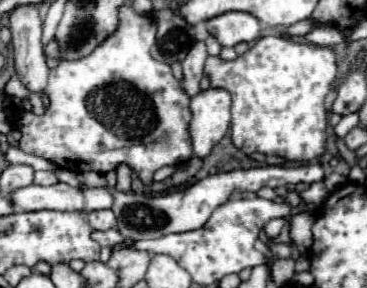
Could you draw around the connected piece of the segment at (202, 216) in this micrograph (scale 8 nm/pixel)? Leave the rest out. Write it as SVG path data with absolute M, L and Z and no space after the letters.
M301 165L301 167L253 167L253 169L235 169L235 171L227 171L227 173L215 173L215 175L207 175L205 179L197 181L195 185L181 189L181 191L173 191L173 193L165 193L165 195L145 195L145 193L121 193L115 187L109 187L105 177L101 173L81 173L81 181L89 187L107 187L113 195L113 213L117 217L117 229L129 237L129 239L157 239L161 235L169 235L169 233L185 233L185 231L195 231L201 229L211 213L227 203L233 195L243 195L243 193L255 193L261 187L285 187L285 185L297 185L299 181L303 183L315 183L315 181L323 181L323 167L321 165Z

